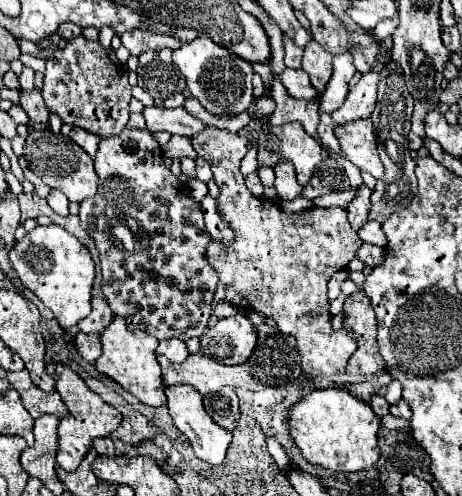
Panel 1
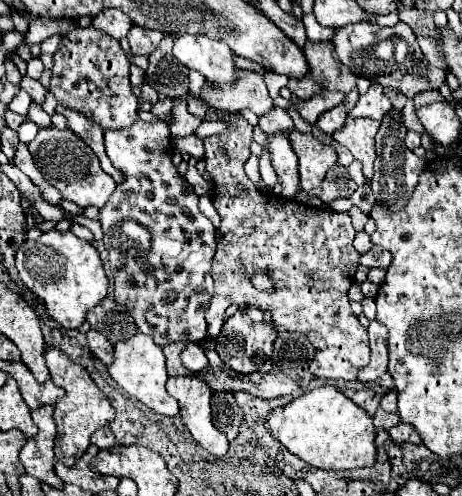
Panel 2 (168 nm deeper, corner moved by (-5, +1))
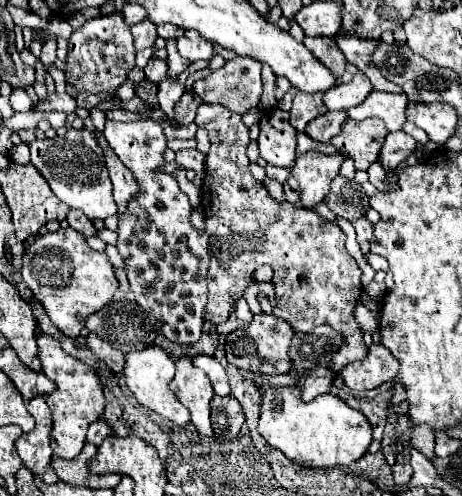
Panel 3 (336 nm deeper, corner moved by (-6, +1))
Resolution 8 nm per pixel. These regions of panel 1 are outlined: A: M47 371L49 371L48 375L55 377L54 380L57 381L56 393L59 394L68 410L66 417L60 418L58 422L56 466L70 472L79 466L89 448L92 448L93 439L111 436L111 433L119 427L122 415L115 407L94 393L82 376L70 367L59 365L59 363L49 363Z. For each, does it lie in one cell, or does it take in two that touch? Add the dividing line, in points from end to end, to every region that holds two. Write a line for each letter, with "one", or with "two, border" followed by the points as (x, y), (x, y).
A: one

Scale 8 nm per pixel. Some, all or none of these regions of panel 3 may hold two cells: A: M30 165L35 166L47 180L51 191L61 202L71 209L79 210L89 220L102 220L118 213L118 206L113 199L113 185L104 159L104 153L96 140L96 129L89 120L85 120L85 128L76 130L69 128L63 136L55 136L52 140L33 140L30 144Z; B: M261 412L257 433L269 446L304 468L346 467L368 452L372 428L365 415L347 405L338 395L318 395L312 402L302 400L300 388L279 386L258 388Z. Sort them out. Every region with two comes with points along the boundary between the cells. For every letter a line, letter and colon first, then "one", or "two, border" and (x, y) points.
A: one
B: one

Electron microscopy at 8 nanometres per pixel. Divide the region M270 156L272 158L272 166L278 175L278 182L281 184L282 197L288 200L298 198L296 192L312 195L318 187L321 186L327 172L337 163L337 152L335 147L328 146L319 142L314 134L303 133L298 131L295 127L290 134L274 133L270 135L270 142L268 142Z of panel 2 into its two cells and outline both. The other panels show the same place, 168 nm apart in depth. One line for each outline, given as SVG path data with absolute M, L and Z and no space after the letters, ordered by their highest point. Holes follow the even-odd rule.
M295 127L287 138L299 161L301 192L306 190L307 195L312 195L321 186L329 169L337 163L335 147L322 144L314 134L300 132Z
M274 133L270 135L268 142L272 166L278 175L278 182L281 184L282 197L288 200L298 198L296 192L300 194L299 183L299 161L294 154L294 149L290 146L287 135L284 133Z

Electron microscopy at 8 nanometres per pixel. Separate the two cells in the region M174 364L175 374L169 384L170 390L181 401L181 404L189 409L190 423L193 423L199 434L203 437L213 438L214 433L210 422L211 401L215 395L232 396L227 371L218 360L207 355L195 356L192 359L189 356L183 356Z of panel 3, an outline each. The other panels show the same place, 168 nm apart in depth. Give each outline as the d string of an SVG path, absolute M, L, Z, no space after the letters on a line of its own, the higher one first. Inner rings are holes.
M200 355L192 358L192 364L200 371L207 374L211 385L214 388L215 395L227 397L231 395L231 386L229 385L229 376L225 368L213 356Z
M183 356L174 362L175 374L169 384L173 395L189 409L190 423L203 437L213 438L210 422L211 401L215 396L214 388L205 372L192 364L189 356Z

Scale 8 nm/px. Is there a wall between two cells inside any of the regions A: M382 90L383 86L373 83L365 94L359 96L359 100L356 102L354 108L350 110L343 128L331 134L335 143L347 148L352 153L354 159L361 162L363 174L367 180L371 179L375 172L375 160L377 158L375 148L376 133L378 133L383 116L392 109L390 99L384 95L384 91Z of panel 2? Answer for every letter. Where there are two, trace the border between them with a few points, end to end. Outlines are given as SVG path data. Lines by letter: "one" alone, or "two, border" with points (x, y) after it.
A: two, border (348, 115), (371, 117), (380, 121)

